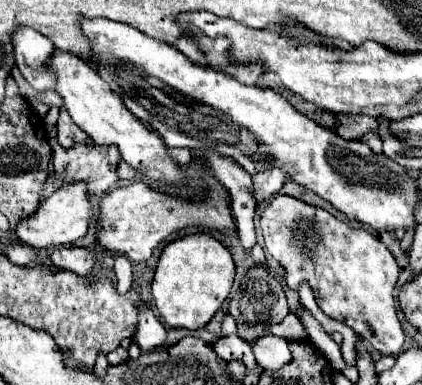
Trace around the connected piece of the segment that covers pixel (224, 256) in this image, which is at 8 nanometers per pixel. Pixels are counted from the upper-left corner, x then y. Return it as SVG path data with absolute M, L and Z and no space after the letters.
M193 234L165 246L153 278L153 300L161 320L169 328L199 330L229 298L235 278L235 264L229 250L209 234Z

